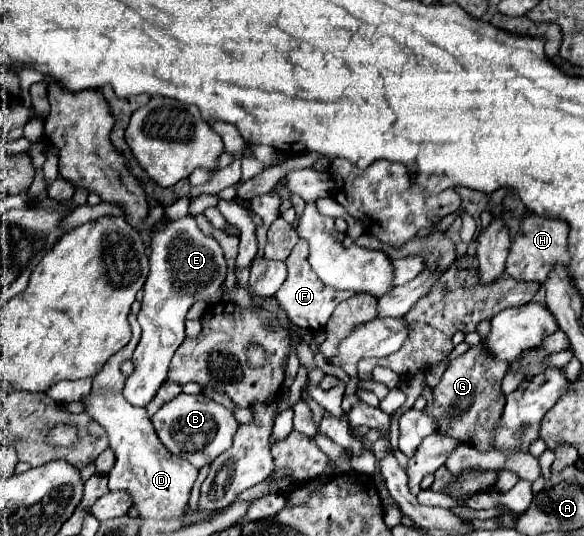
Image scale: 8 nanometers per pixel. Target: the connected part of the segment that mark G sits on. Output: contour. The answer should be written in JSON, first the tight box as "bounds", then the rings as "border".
{"bounds":[424,345,508,451],"border":[[[482,345],[470,347],[464,355],[454,359],[442,375],[440,383],[434,387],[432,403],[424,407],[424,413],[436,419],[436,431],[446,433],[462,443],[468,443],[478,451],[490,451],[494,425],[504,409],[504,393],[500,389],[500,383],[506,371],[508,365],[490,359]]]}

